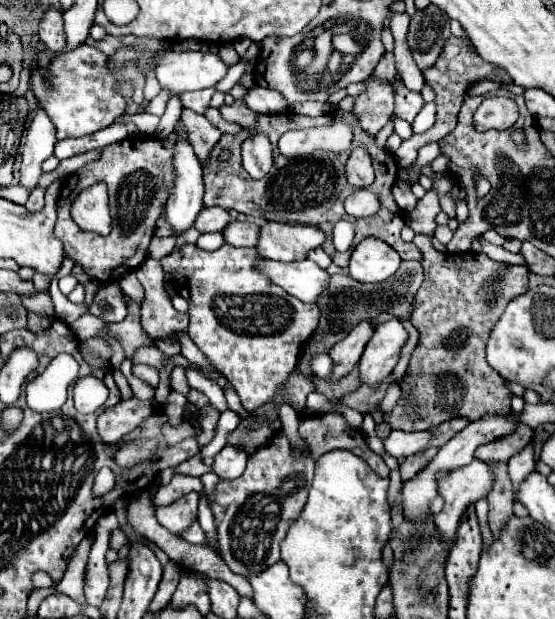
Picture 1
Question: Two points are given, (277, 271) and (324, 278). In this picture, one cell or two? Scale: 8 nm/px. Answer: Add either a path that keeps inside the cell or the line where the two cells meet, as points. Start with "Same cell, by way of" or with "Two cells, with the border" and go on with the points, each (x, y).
Same cell, by way of (301, 276)

